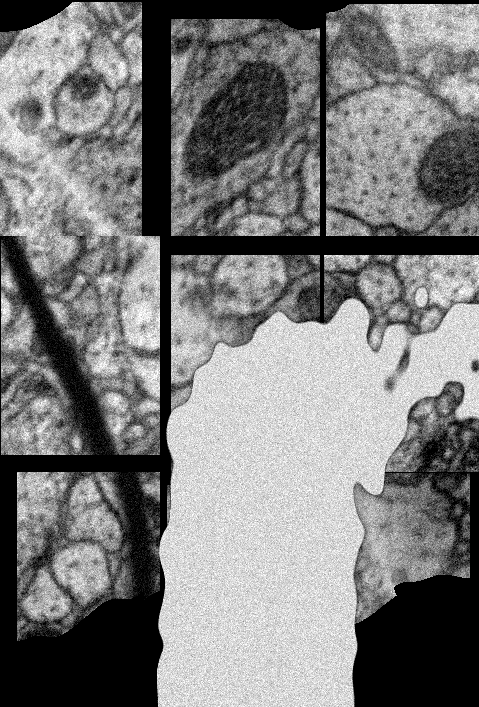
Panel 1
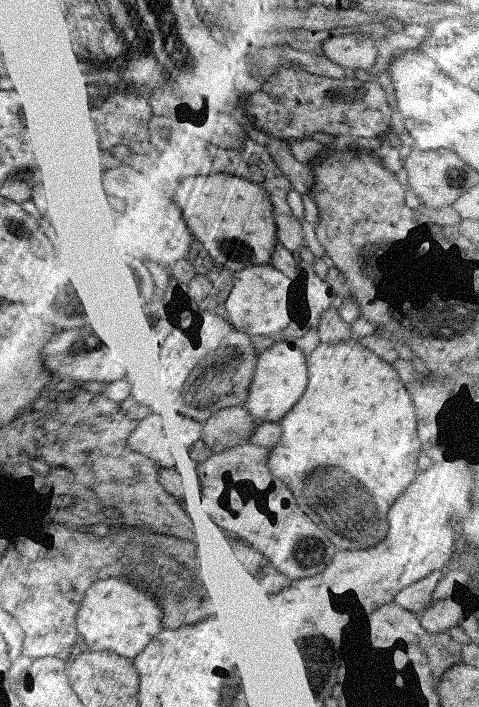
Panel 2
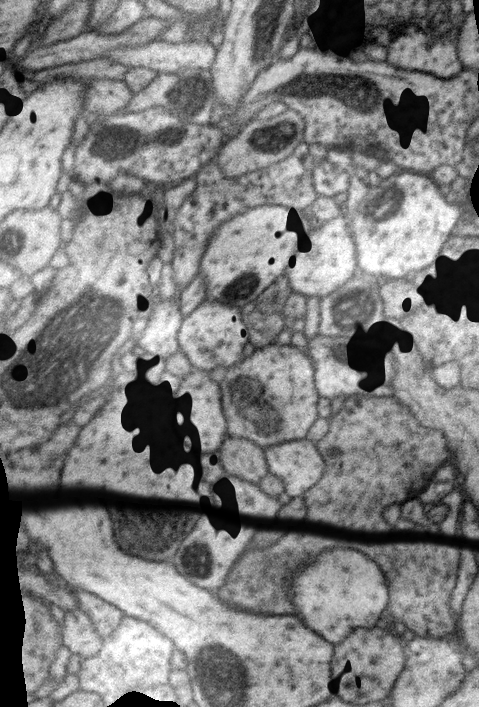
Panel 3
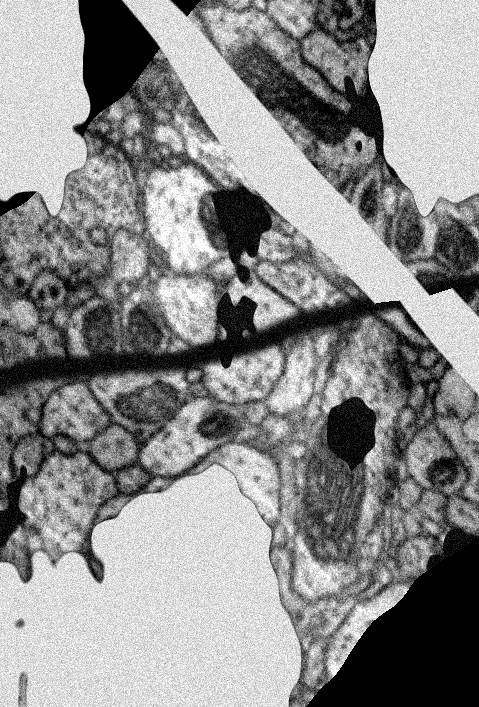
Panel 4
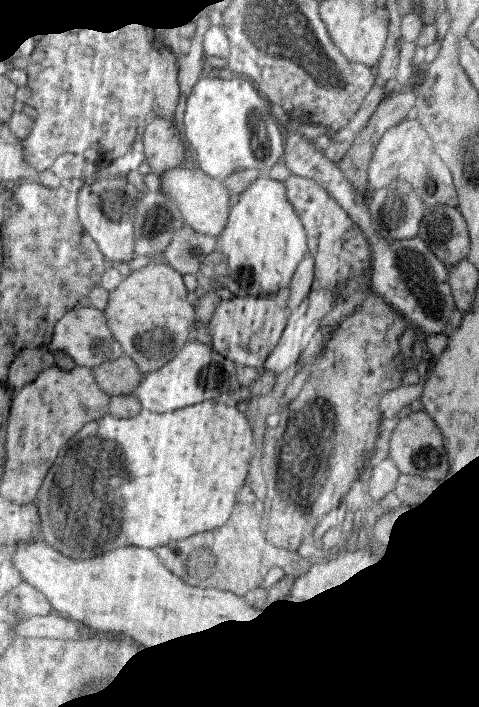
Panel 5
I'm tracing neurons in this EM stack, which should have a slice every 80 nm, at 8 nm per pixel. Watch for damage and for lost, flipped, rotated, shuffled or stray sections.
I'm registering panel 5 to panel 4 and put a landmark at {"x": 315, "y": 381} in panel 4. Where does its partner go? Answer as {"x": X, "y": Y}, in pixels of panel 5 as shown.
{"x": 300, "y": 358}

